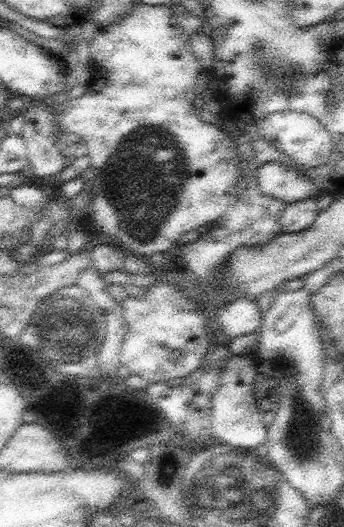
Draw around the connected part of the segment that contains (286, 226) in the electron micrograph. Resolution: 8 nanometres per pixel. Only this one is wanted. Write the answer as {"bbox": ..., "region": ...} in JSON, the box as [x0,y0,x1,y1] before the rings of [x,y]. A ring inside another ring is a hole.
{"bbox":[281,198,320,234],"region":[[[315,198],[303,199],[296,203],[287,204],[281,215],[283,234],[293,234],[307,230],[313,225],[319,213],[320,210],[317,207]]]}

